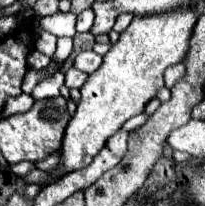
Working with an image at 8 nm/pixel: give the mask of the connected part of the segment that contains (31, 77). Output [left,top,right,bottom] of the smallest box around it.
[22,59,62,94]

